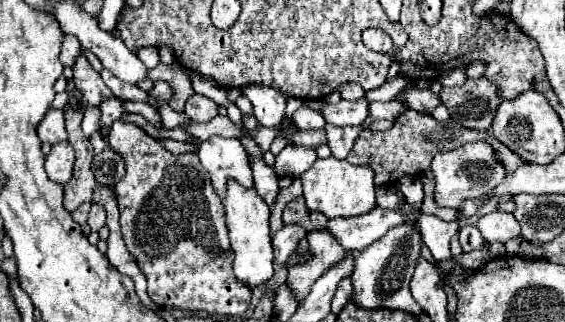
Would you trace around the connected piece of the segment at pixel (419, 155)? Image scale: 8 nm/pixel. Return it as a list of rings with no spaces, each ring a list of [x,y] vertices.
[[[407,110],[403,112],[393,128],[385,130],[385,132],[375,132],[375,130],[363,130],[357,138],[357,142],[353,144],[353,150],[349,152],[347,160],[351,164],[363,164],[363,166],[371,166],[375,172],[375,184],[383,186],[383,184],[391,184],[397,182],[401,176],[419,176],[421,172],[425,172],[433,160],[433,156],[437,152],[443,150],[455,150],[459,146],[463,146],[465,142],[475,142],[475,140],[487,140],[493,150],[497,152],[497,158],[503,162],[505,168],[509,168],[507,172],[511,174],[517,166],[525,164],[517,154],[513,154],[509,148],[505,148],[501,142],[497,142],[497,138],[489,136],[487,132],[477,132],[477,130],[467,130],[461,124],[449,120],[449,122],[437,122],[433,120],[429,114],[421,114],[417,110]]]

